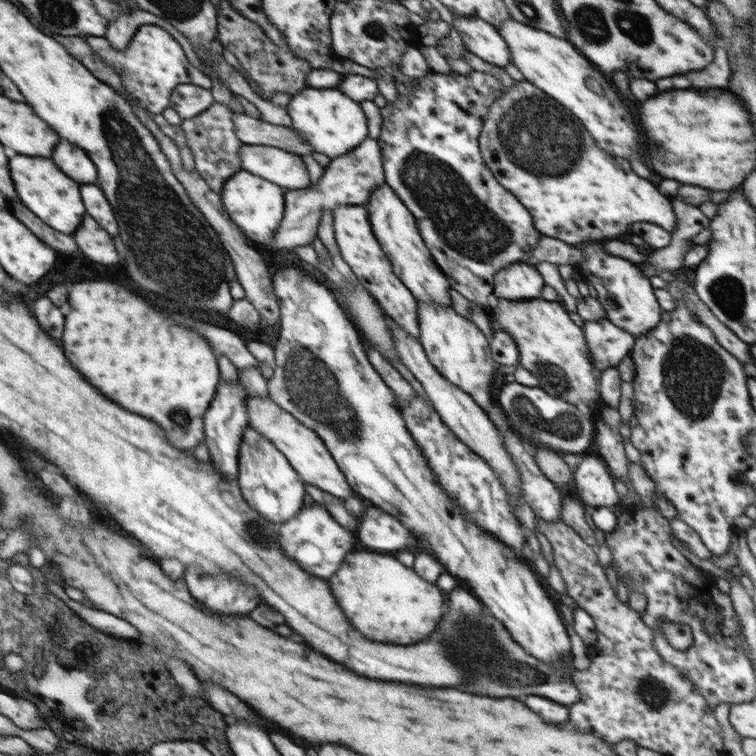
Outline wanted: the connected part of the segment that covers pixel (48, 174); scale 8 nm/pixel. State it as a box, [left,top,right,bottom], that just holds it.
[10,156,86,234]

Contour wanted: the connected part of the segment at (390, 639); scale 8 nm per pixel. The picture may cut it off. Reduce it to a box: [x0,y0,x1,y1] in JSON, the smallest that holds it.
[328,552,446,644]

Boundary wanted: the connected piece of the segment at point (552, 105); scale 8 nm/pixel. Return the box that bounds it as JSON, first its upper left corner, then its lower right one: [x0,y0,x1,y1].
[479,81,676,246]

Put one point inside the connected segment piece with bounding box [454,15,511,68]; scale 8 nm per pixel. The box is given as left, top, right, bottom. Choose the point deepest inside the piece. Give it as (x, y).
(480, 38)

